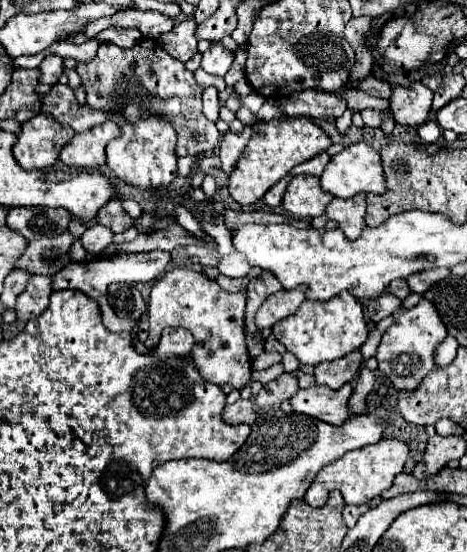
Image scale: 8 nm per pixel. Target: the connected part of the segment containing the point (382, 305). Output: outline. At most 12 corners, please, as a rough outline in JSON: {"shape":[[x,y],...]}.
{"shape":[[391,292],[369,302],[369,318],[377,324],[393,314],[401,300]]}

